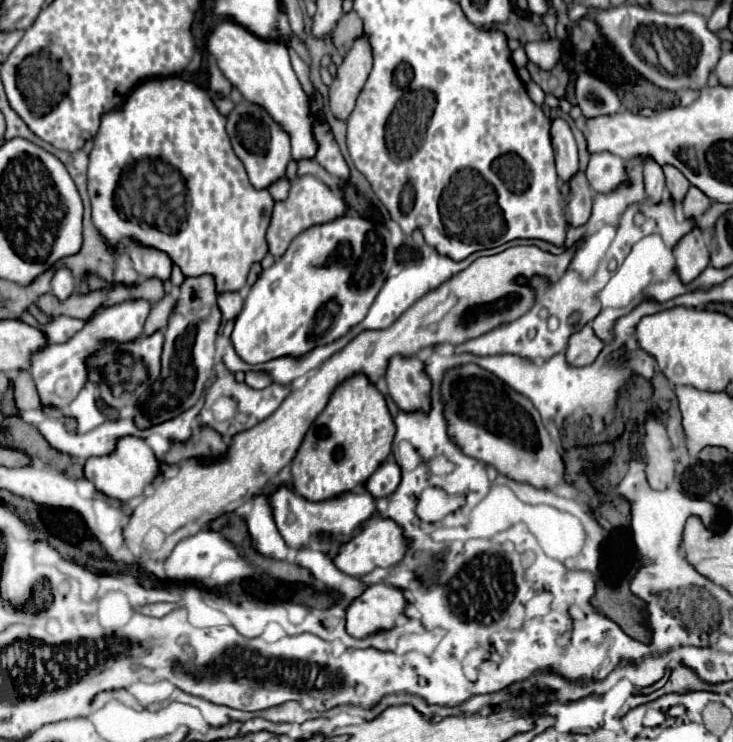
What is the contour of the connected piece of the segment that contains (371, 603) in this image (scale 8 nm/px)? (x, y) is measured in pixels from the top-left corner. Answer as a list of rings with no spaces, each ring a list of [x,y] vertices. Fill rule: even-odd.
[[[384,583],[370,585],[368,591],[348,607],[346,631],[358,639],[390,631],[396,625],[396,619],[404,613],[404,607],[406,599],[400,589]]]

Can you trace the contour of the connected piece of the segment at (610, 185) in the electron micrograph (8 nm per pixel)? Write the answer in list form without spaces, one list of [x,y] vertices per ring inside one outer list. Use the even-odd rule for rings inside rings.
[[[608,151],[594,153],[586,169],[586,179],[594,191],[612,193],[628,183],[628,169],[624,165],[624,159],[618,155],[612,155]]]

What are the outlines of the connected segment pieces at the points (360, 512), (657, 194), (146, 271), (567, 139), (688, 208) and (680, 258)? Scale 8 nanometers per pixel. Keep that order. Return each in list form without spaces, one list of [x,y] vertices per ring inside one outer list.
[[[284,487],[284,491],[276,491],[276,495],[272,495],[270,505],[274,509],[274,519],[280,535],[284,537],[286,545],[294,549],[304,549],[312,541],[348,543],[362,529],[364,521],[368,521],[376,513],[376,499],[366,489],[358,493],[348,491],[340,497],[312,503],[306,501],[304,497],[298,497],[294,491],[288,491],[288,487]]]
[[[650,159],[644,161],[644,189],[650,203],[660,203],[664,199],[664,173],[658,163],[652,163]]]
[[[130,241],[126,247],[134,269],[146,277],[146,279],[160,279],[160,281],[168,281],[170,273],[172,273],[172,261],[168,259],[168,255],[164,255],[162,251],[150,249],[150,247],[140,247],[138,243]]]
[[[564,119],[552,121],[552,145],[556,153],[558,177],[568,183],[578,173],[578,149],[574,135]]]
[[[690,187],[688,195],[684,197],[684,215],[690,219],[696,219],[710,207],[710,203],[712,201],[702,191],[696,191],[696,187]]]
[[[692,229],[688,235],[684,235],[674,247],[674,257],[680,281],[682,283],[694,281],[710,265],[710,253],[706,249],[702,231]]]

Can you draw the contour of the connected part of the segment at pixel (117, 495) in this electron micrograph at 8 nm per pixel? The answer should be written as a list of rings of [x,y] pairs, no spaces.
[[[122,437],[112,455],[90,457],[84,465],[84,475],[106,497],[112,497],[112,499],[118,499],[118,501],[126,503],[126,501],[138,497],[138,495],[142,495],[144,487],[148,487],[160,475],[160,463],[158,463],[154,451],[148,447],[148,443],[144,439]]]

